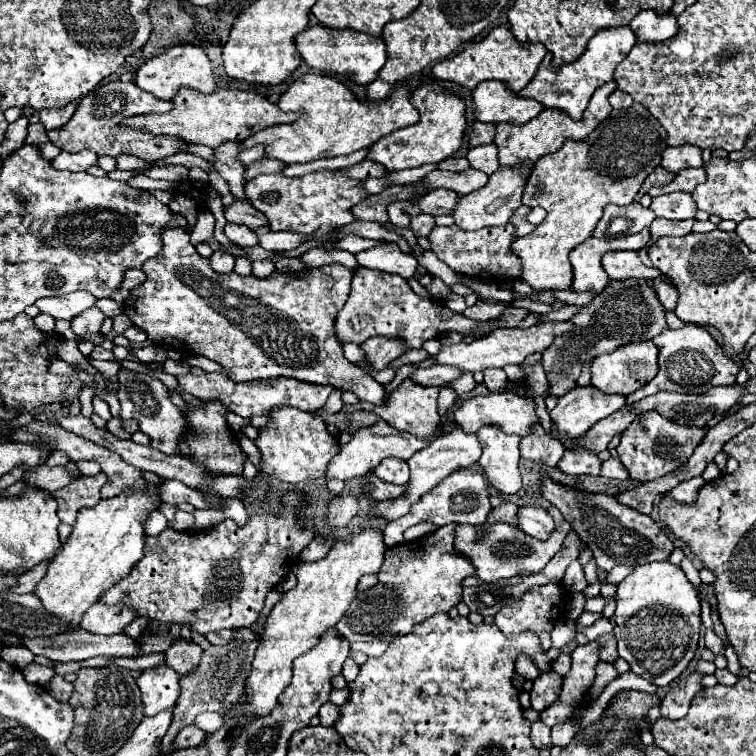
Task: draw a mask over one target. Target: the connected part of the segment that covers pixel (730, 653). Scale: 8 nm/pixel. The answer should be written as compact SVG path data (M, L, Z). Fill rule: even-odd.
M725 640L725 647L727 647L724 650L724 655L728 662L727 668L729 669L730 672L735 674L735 676L741 678L740 676L741 666L739 664L738 657L729 640Z

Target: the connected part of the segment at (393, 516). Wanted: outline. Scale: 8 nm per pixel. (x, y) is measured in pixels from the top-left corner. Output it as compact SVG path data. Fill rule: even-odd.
M453 430L451 434L441 434L437 436L427 448L419 450L417 454L413 454L407 464L409 464L409 470L411 470L411 478L407 482L407 488L401 496L397 496L393 502L391 500L385 500L385 502L379 502L375 504L371 510L369 510L369 518L371 516L377 516L377 518L383 518L387 522L393 522L401 516L405 516L409 512L409 508L425 494L429 492L435 484L439 484L443 478L447 478L451 472L455 470L463 470L467 466L473 466L477 462L477 458L481 456L481 444L479 440L473 436L473 434L465 434L463 430Z

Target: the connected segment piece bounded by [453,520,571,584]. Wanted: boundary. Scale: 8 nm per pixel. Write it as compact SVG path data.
M563 520L563 528L555 528L553 534L549 534L549 540L541 542L531 536L525 536L517 526L509 524L499 524L495 522L489 526L489 534L485 534L485 526L469 526L469 524L459 524L455 526L455 550L457 554L467 554L469 562L473 562L475 576L479 576L483 582L491 584L501 578L511 578L517 574L535 574L541 572L547 562L559 552L565 536L571 530L571 522Z

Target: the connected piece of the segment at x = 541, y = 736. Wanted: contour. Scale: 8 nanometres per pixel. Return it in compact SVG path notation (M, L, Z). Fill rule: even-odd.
M537 720L537 722L531 724L531 742L533 742L533 746L535 746L537 750L541 750L541 748L545 748L545 746L551 746L549 728L547 728L541 720Z

